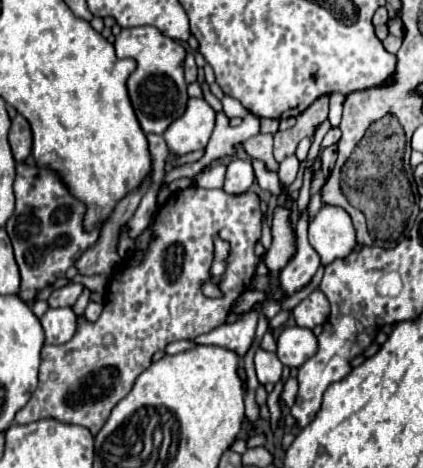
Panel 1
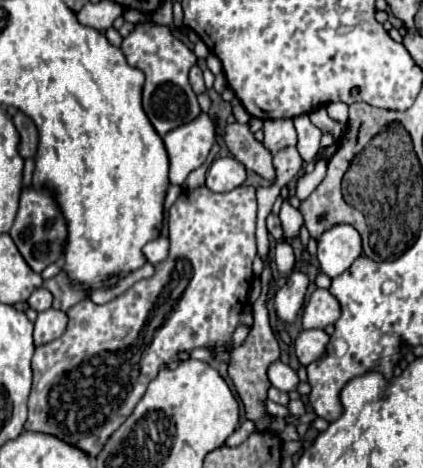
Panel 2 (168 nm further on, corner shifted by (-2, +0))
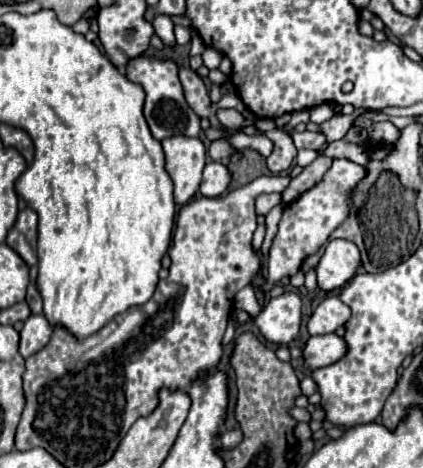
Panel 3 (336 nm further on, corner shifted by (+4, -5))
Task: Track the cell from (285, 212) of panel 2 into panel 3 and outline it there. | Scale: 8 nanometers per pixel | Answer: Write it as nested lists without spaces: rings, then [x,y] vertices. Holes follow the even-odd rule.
[[[333,159],[333,165],[329,171],[325,171],[321,183],[313,185],[309,191],[305,191],[299,199],[293,203],[287,203],[283,207],[283,217],[279,221],[279,231],[273,239],[273,247],[268,257],[267,282],[261,286],[263,293],[271,290],[283,277],[291,277],[299,271],[305,257],[319,251],[323,243],[331,237],[331,233],[349,217],[351,211],[351,193],[361,183],[361,179],[367,175],[363,165],[357,165],[349,159]]]

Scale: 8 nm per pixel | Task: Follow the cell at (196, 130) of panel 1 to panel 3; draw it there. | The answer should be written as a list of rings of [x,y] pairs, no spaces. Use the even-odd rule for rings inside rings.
[[[169,137],[161,145],[165,151],[165,171],[175,187],[175,203],[185,205],[199,191],[207,151],[195,137]]]

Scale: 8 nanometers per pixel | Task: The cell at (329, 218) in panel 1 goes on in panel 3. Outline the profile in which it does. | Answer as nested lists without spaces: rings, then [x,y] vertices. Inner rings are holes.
[[[345,239],[329,241],[319,265],[317,265],[317,281],[323,291],[335,291],[345,287],[357,273],[361,265],[361,255],[355,243]]]

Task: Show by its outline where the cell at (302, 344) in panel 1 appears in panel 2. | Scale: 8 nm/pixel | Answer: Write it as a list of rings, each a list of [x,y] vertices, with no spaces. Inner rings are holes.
[[[303,330],[293,340],[295,356],[303,366],[309,366],[313,360],[321,358],[325,352],[325,346],[329,342],[329,334],[325,330]]]

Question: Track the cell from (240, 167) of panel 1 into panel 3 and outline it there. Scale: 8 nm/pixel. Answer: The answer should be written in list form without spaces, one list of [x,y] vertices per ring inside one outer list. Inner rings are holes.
[[[211,161],[203,169],[203,181],[201,181],[201,195],[205,197],[217,197],[221,195],[229,185],[229,169],[223,163]]]

